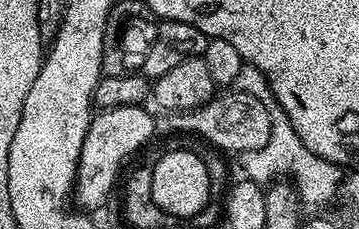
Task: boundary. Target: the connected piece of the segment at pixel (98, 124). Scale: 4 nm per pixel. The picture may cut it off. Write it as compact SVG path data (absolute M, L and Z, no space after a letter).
M145 106L107 107L91 118L90 128L78 158L72 199L82 207L98 207L114 191L114 182L129 155L134 155L154 135L154 119Z

